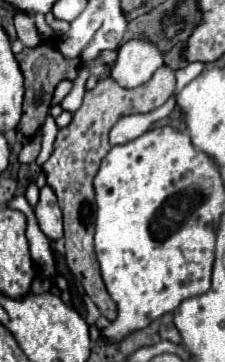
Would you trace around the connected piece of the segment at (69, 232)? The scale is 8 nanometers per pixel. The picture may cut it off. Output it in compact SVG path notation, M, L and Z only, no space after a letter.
M162 65L156 69L150 81L136 89L124 89L112 77L100 79L100 83L86 91L82 107L72 115L70 125L58 131L58 137L54 141L54 151L50 159L42 165L42 171L46 173L46 183L48 187L54 189L58 197L58 205L64 213L64 241L66 241L66 263L72 271L72 275L82 283L84 291L88 297L98 305L100 313L108 319L114 321L118 317L118 307L112 301L110 293L106 291L106 285L102 283L100 275L100 265L94 253L94 189L92 189L92 179L96 175L96 169L100 167L100 161L110 149L108 143L108 133L116 125L116 121L124 115L132 113L150 113L156 107L164 105L168 97L174 93L176 87L176 77L174 71L168 65Z

